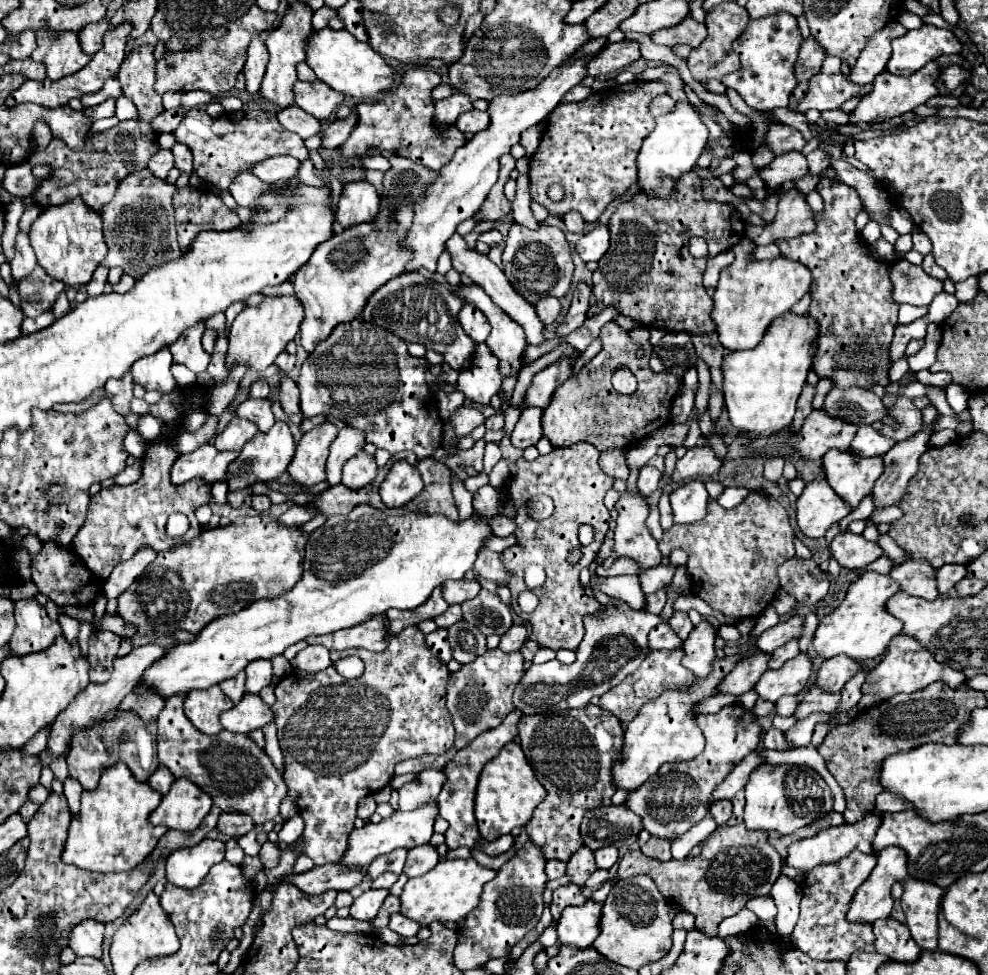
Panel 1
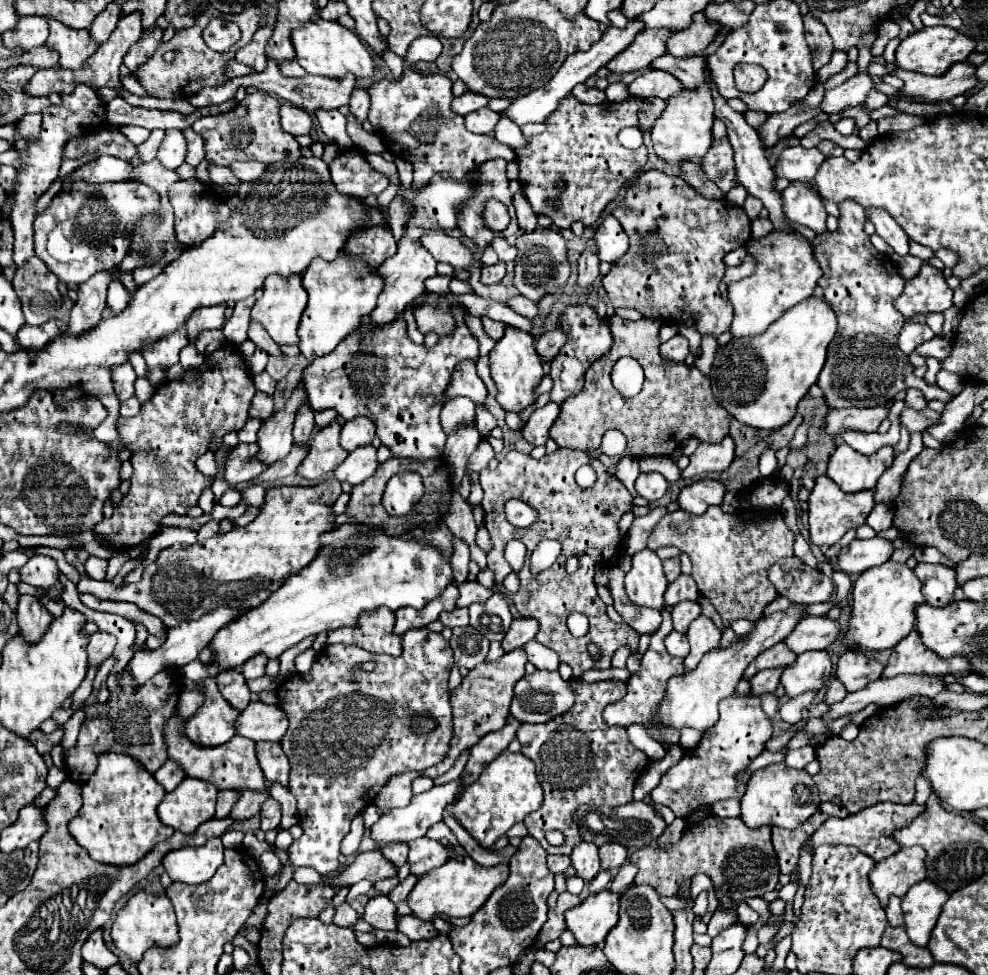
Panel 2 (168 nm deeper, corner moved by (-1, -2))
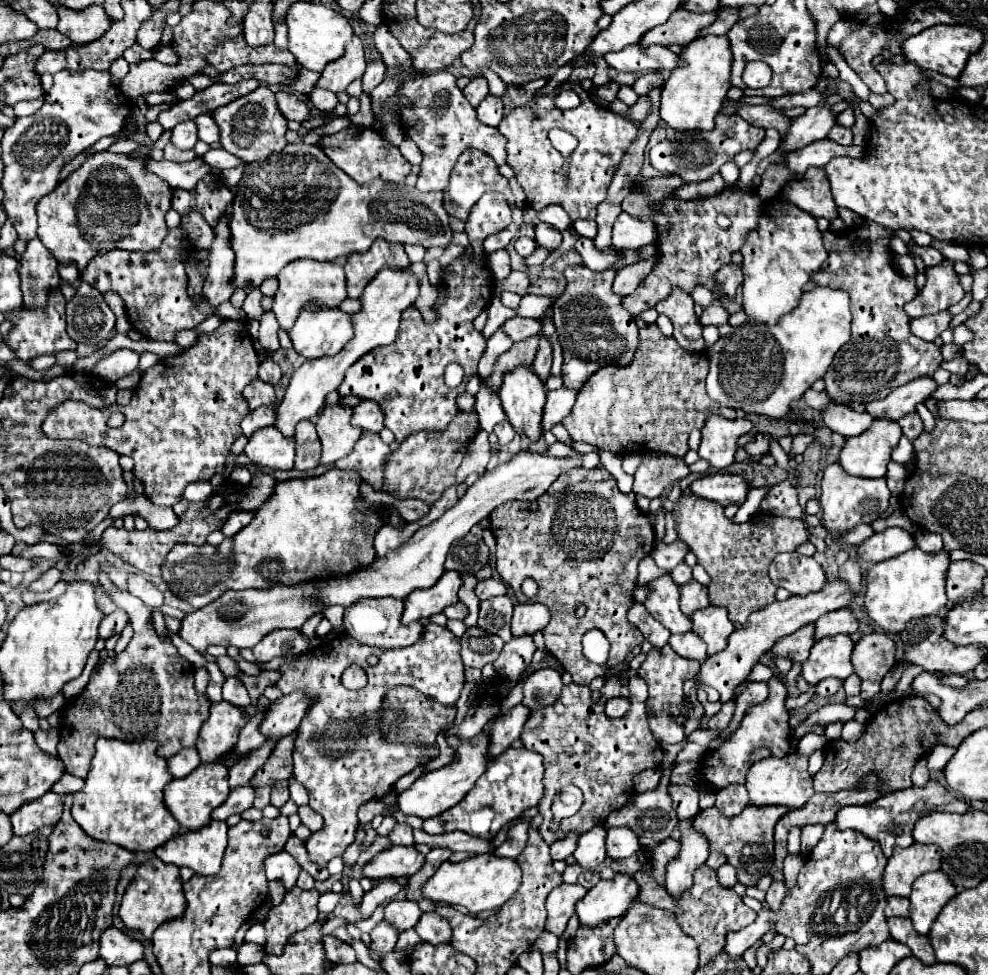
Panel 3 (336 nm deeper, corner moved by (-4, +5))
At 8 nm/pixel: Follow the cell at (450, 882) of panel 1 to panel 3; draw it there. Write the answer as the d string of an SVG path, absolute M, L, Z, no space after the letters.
M481 854L465 858L461 862L443 862L439 870L425 882L423 896L435 902L465 906L467 912L477 914L481 910L491 910L503 906L521 884L521 868L517 860L497 858L495 854Z

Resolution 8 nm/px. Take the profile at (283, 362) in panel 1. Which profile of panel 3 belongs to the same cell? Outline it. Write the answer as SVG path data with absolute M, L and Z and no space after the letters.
M255 288L253 292L247 292L247 298L245 298L245 304L243 304L243 310L245 310L245 314L247 314L249 318L253 318L253 320L259 320L261 314L265 312L265 310L261 308L261 298L263 298L263 294L261 294L259 288Z

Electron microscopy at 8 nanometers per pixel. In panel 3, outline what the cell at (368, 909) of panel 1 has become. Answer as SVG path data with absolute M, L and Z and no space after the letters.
M391 900L385 904L385 920L397 930L415 928L421 914L423 912L419 910L417 902L411 902L411 900L403 900L403 902Z

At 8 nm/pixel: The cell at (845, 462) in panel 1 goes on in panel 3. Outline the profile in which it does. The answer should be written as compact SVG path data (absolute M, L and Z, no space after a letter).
M873 420L873 428L861 436L847 438L839 464L851 476L881 478L887 472L891 450L901 438L901 426L893 420Z

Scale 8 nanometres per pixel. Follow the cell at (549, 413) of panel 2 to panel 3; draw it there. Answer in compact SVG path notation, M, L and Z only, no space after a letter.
M559 388L553 392L547 392L547 404L545 404L545 412L543 412L543 428L551 430L555 424L559 424L573 408L575 404L575 396L577 392L569 390L569 388Z

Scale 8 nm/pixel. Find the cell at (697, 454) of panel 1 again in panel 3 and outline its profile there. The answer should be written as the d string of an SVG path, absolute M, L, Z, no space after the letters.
M709 416L705 428L701 430L703 440L699 446L699 456L705 458L715 470L723 470L735 460L737 440L751 432L753 424L747 418L727 420L721 416Z

